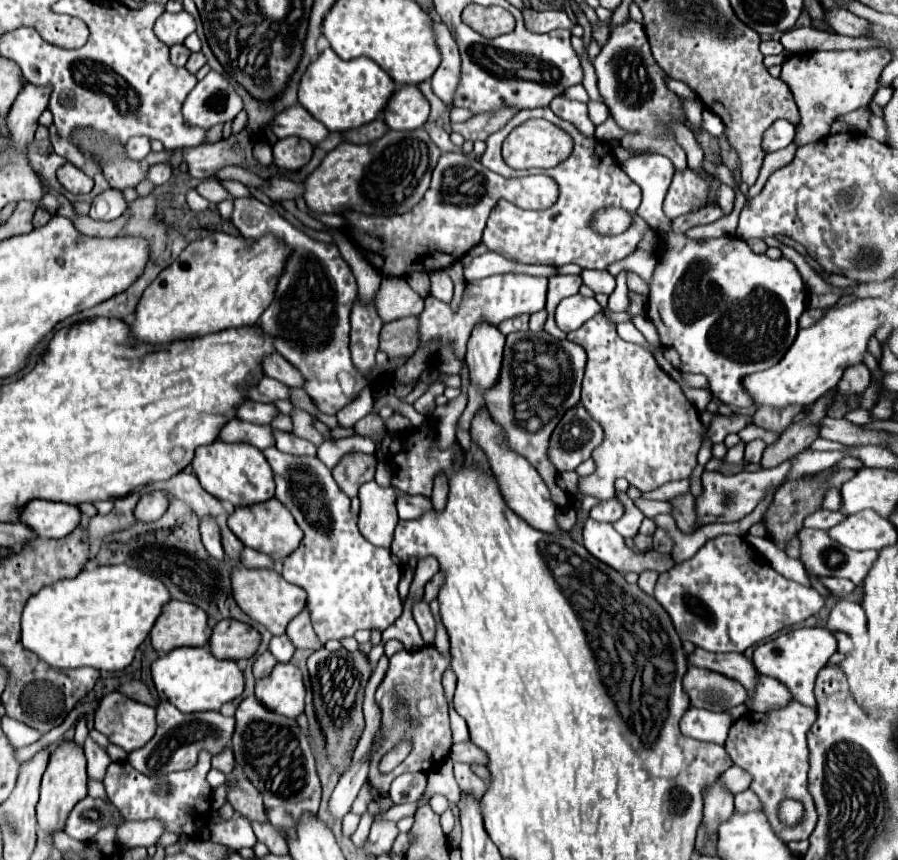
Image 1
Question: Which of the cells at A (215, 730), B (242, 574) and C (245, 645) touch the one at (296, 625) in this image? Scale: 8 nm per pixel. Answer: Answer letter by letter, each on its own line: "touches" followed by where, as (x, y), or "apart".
A: apart
B: touches (293, 618)
C: apart

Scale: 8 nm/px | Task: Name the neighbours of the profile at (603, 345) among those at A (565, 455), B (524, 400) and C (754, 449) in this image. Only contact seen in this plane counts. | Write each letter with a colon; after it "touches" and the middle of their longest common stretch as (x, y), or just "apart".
A: touches (596, 422)
B: touches (585, 363)
C: apart

